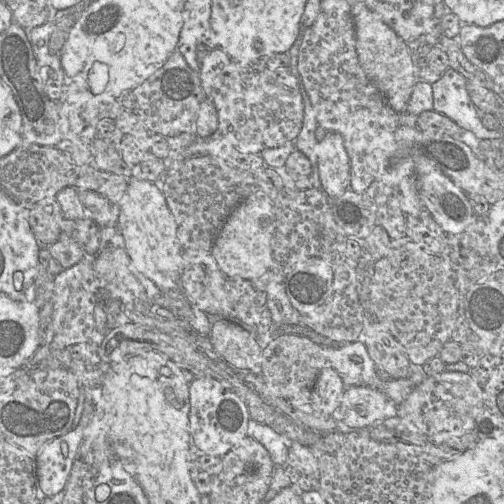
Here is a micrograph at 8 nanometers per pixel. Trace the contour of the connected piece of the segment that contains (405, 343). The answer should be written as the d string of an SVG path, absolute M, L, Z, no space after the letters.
M411 238L392 240L386 256L375 262L370 284L370 316L365 317L361 341L365 344L382 381L390 377L408 377L414 364L423 366L438 356L455 329L458 317L458 290L455 270L446 254L424 250Z

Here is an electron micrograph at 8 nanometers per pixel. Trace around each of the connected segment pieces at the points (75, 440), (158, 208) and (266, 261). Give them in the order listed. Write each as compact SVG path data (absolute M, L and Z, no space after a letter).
M77 427L47 442L39 451L36 459L36 475L41 496L51 497L63 494L70 475L74 457L83 438L83 429Z
M134 177L129 178L127 190L118 206L117 228L132 264L159 289L180 289L182 246L177 235L177 224L160 184Z
M257 190L229 214L214 240L212 256L228 279L258 280L270 267L274 233L274 205L262 191Z

